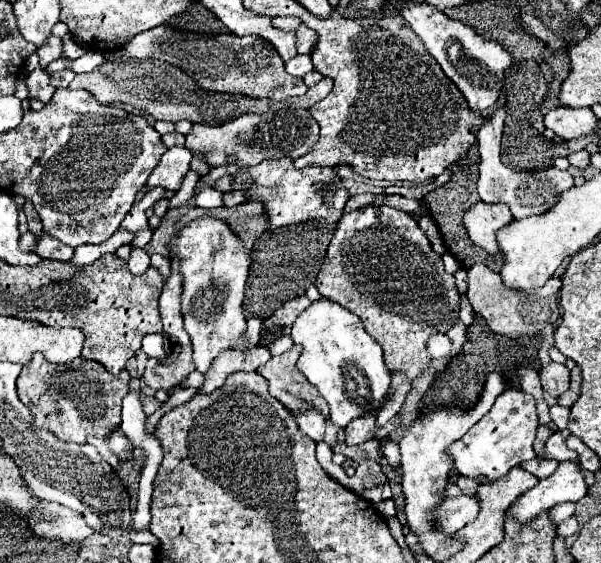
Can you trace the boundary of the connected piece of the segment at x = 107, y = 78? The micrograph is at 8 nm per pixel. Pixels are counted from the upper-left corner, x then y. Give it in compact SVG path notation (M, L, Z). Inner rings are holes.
M125 60L125 62L103 62L99 68L95 68L89 74L77 74L75 80L69 84L69 88L83 88L91 92L99 104L131 104L133 108L141 110L145 116L151 116L153 120L165 120L165 122L177 122L177 120L189 120L189 122L201 122L207 126L219 126L227 124L241 114L253 112L277 112L281 108L311 108L315 102L323 100L331 88L333 80L323 78L315 86L307 90L303 96L287 98L281 102L263 100L263 98L249 98L243 94L219 94L219 92L207 92L199 84L195 84L181 68L171 66L167 62L159 60Z

